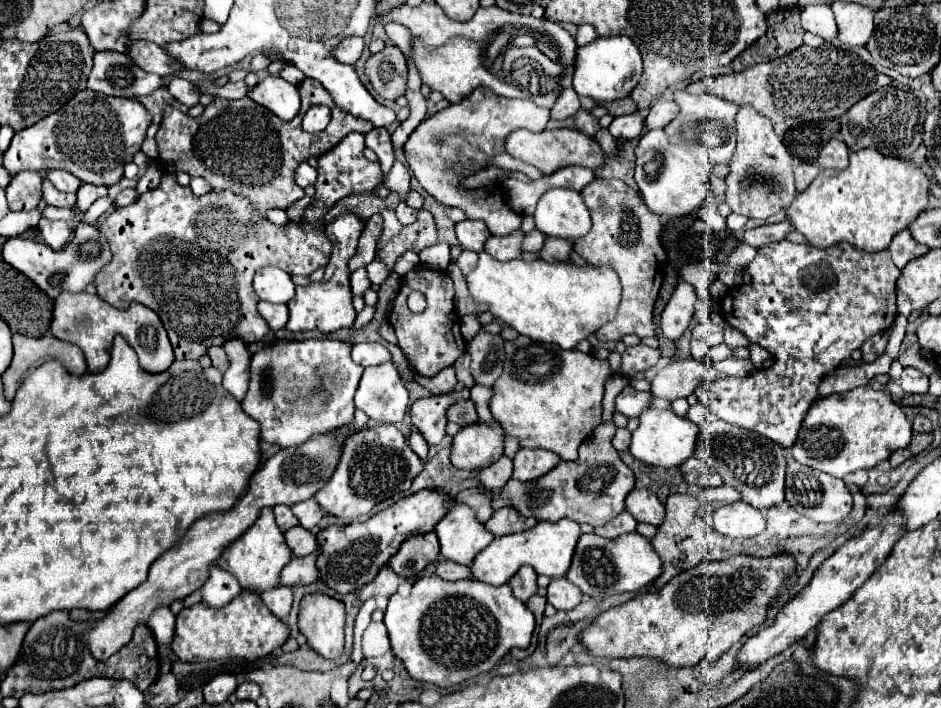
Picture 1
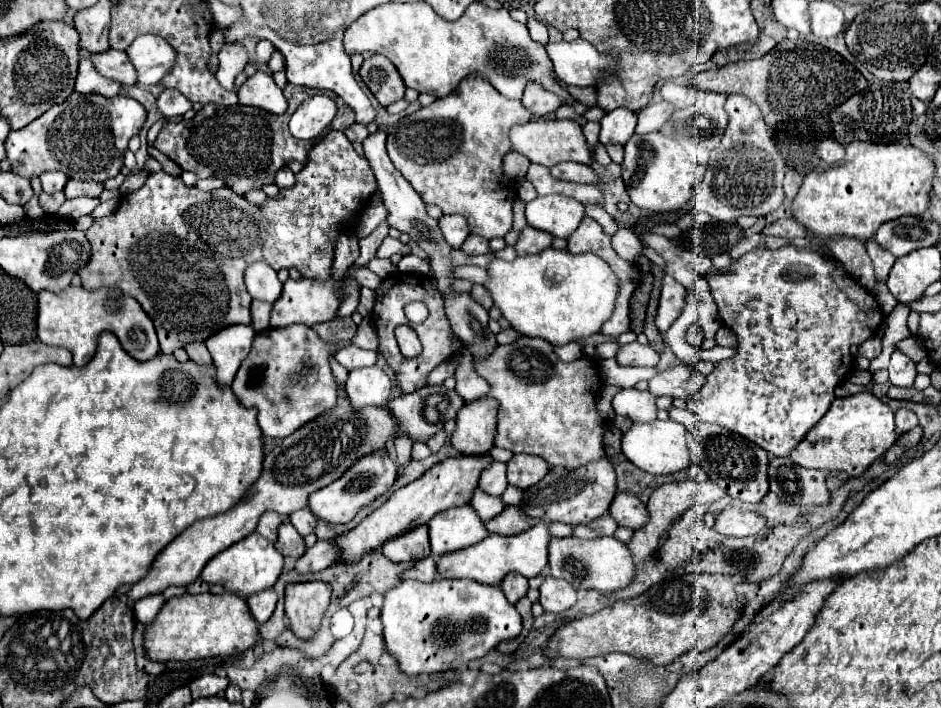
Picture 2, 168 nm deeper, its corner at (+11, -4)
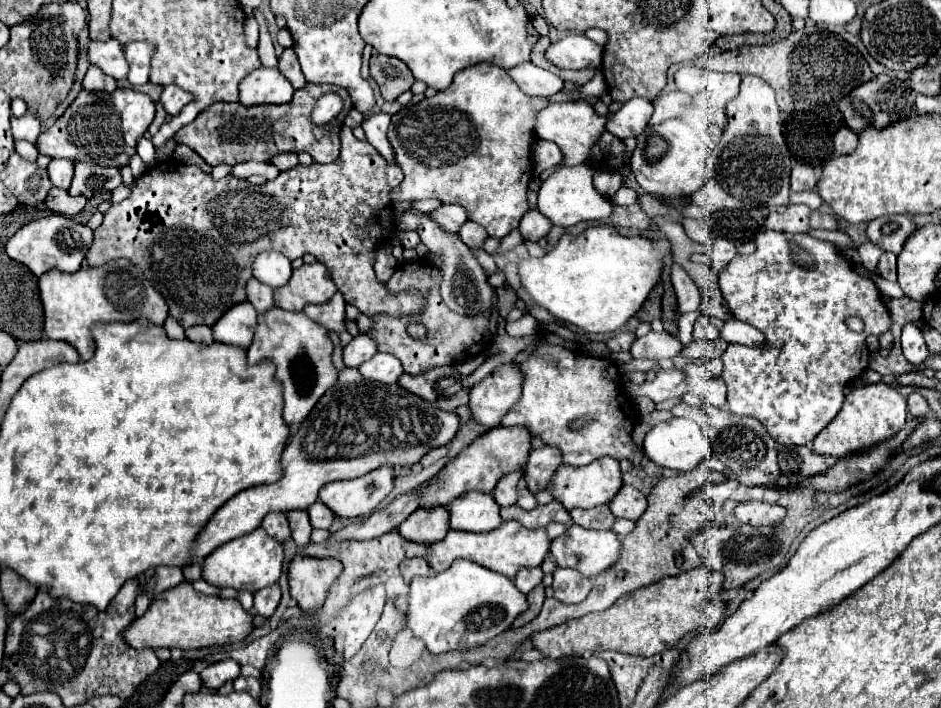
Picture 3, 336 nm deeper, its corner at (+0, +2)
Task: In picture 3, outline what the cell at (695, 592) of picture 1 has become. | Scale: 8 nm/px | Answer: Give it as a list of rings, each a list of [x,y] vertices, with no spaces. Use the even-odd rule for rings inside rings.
[[[696,567],[662,579],[660,583],[636,589],[602,613],[588,613],[580,619],[570,619],[562,625],[538,631],[532,635],[532,645],[544,657],[552,659],[566,655],[580,657],[584,651],[596,653],[606,649],[652,657],[694,629],[716,629],[722,621],[724,611],[726,601],[722,599],[722,573],[710,571],[706,567]]]

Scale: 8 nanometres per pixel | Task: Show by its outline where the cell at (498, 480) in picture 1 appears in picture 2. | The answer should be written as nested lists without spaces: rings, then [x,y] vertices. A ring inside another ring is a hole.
[[[493,461],[487,469],[483,469],[483,473],[479,477],[479,489],[493,497],[499,497],[507,489],[507,485],[509,483],[505,477],[505,463]]]

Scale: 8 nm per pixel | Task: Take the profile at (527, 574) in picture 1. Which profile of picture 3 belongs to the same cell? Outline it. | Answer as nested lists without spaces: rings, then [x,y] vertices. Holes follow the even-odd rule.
[[[540,567],[520,569],[518,575],[516,575],[516,579],[514,579],[514,585],[518,587],[518,591],[522,591],[522,593],[526,595],[526,593],[530,593],[536,585],[542,583],[542,577],[544,577],[544,573],[542,573]]]

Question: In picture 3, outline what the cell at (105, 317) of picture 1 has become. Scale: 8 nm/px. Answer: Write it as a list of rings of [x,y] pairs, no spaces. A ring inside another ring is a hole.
[[[114,259],[102,267],[80,267],[74,273],[46,271],[38,279],[38,289],[44,307],[44,337],[70,343],[82,361],[94,355],[94,339],[90,335],[94,323],[126,323],[146,317],[162,327],[168,317],[166,299],[152,287],[142,269],[128,259]]]

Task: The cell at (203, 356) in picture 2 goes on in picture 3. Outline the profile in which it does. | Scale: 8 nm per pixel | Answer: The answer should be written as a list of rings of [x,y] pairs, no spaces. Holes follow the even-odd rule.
[[[200,325],[186,329],[186,337],[188,337],[190,341],[206,343],[206,345],[210,345],[210,343],[214,341],[214,337],[212,337],[212,329],[210,329],[210,327],[200,327]]]

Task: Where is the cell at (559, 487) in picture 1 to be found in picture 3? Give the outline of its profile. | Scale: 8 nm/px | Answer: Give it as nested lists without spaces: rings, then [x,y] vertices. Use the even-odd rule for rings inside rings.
[[[612,457],[596,459],[594,463],[584,465],[584,467],[562,465],[556,471],[556,475],[552,479],[552,485],[550,485],[554,499],[558,499],[568,511],[574,509],[574,507],[590,509],[590,507],[596,507],[596,505],[610,503],[612,497],[616,495],[616,491],[620,491],[620,487],[622,487],[622,473],[620,473],[618,461],[612,459]]]

